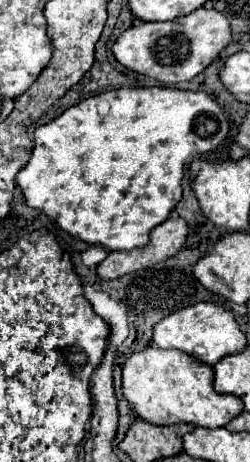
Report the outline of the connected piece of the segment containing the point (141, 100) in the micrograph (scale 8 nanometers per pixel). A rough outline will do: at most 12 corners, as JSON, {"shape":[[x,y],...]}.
{"shape":[[118,88],[34,130],[26,204],[134,250],[230,132],[206,94]]}

